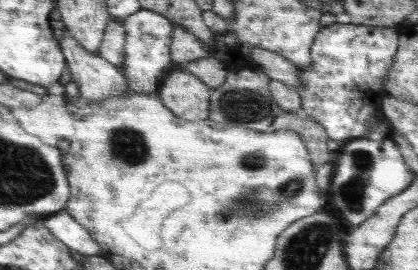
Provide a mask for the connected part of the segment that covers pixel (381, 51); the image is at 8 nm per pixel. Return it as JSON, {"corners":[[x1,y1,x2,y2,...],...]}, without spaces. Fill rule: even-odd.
{"corners":[[344,19,335,24,331,24,330,26,321,27,321,30,317,32,317,36,315,36,315,40,313,40,313,44,311,44,311,52,309,52,311,53,311,66,309,66,309,68,301,68,301,66,297,66,301,84,297,86,296,90,299,92,299,95,301,95,301,107,308,114,308,118,311,118,311,120,313,120,313,122,317,122,317,124,321,124,330,139,343,143,351,139,358,139,361,137,373,140,384,138,381,134,369,134,369,127,371,127,371,123,379,121,380,114,382,114,381,101,385,98,385,96,387,96,387,92,383,92,383,77,385,77,385,73,387,73,389,68,391,68,391,65,393,65,393,59,395,59,395,54,399,46,399,36,400,34,397,31,397,27,369,27,346,24]]}

